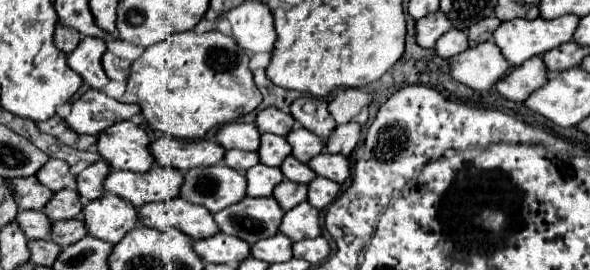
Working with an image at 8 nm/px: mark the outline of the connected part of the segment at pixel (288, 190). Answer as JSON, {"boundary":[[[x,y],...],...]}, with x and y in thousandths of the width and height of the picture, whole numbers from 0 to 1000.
{"boundary":[[[473,674],[463,704],[463,733],[469,741],[469,756],[486,785],[493,770],[500,770],[503,756],[510,756],[520,733],[520,689],[507,689],[500,674]]]}

